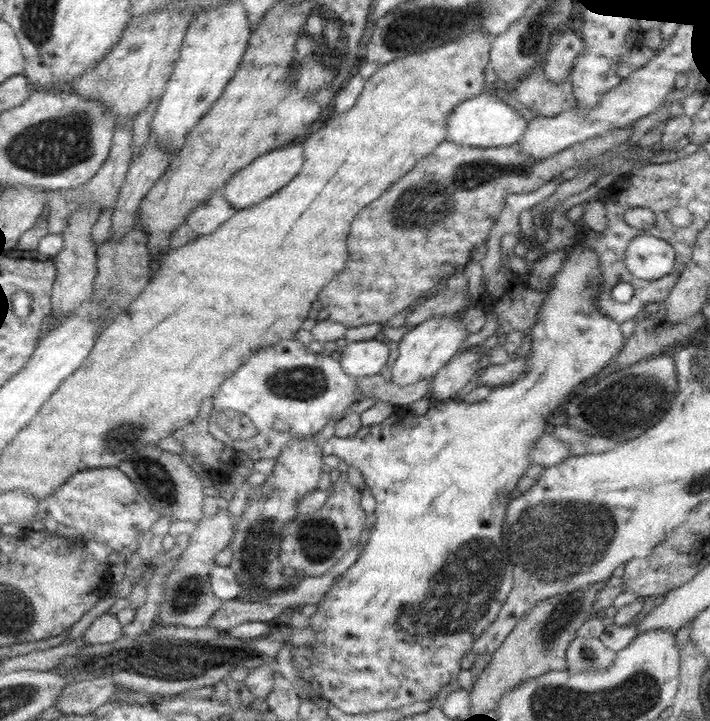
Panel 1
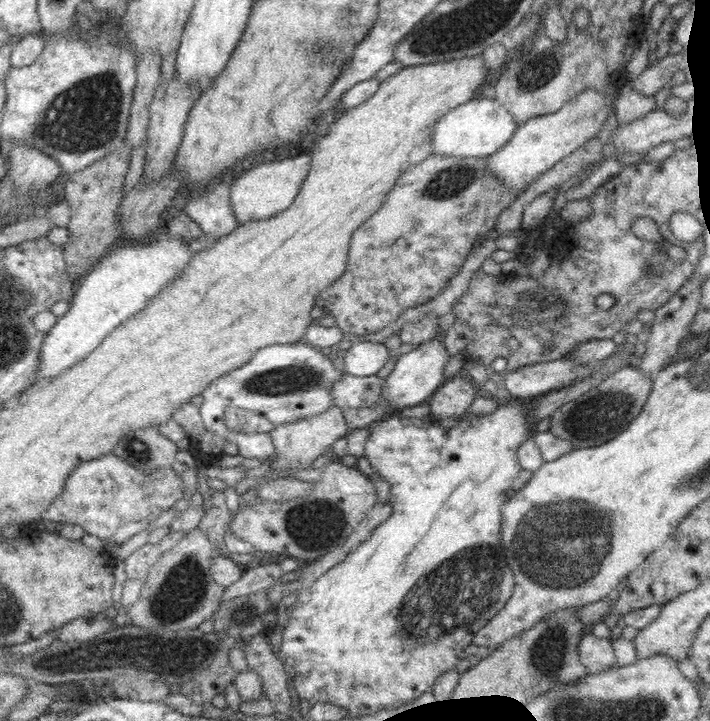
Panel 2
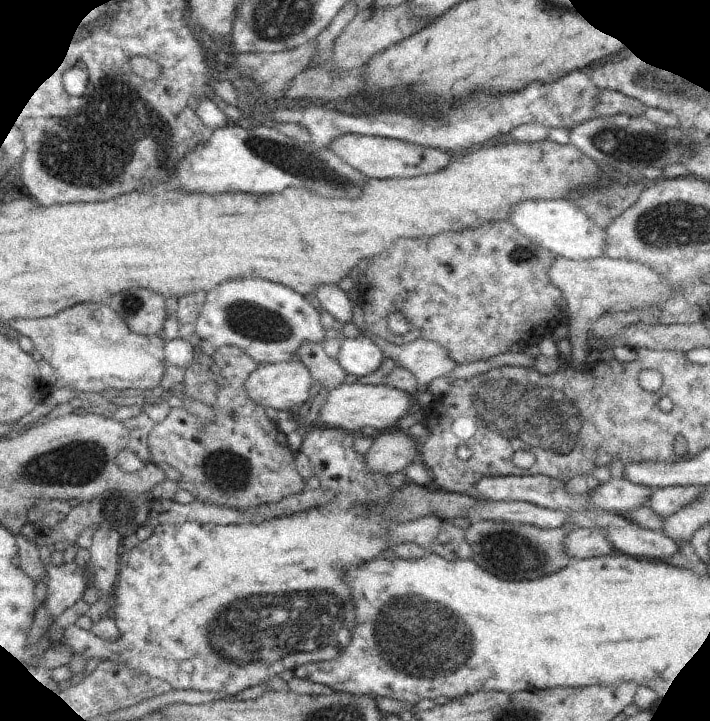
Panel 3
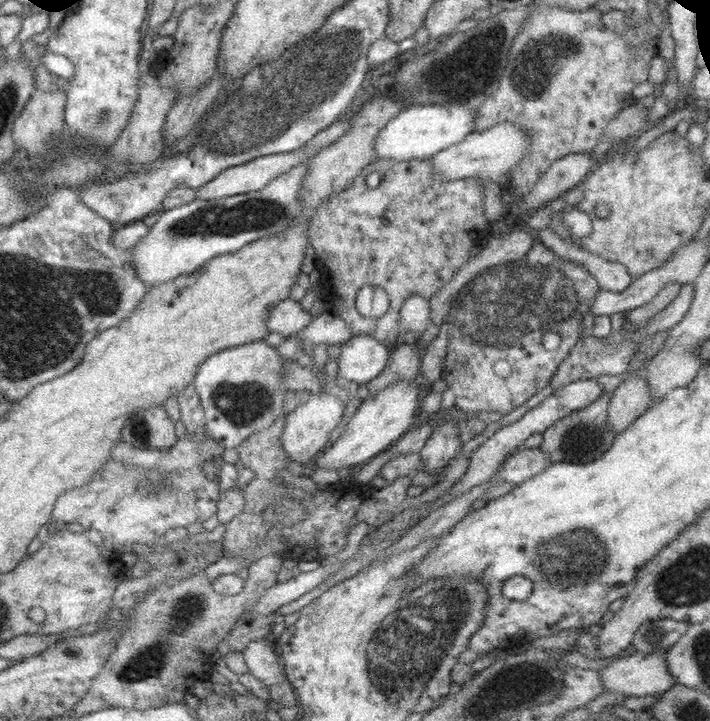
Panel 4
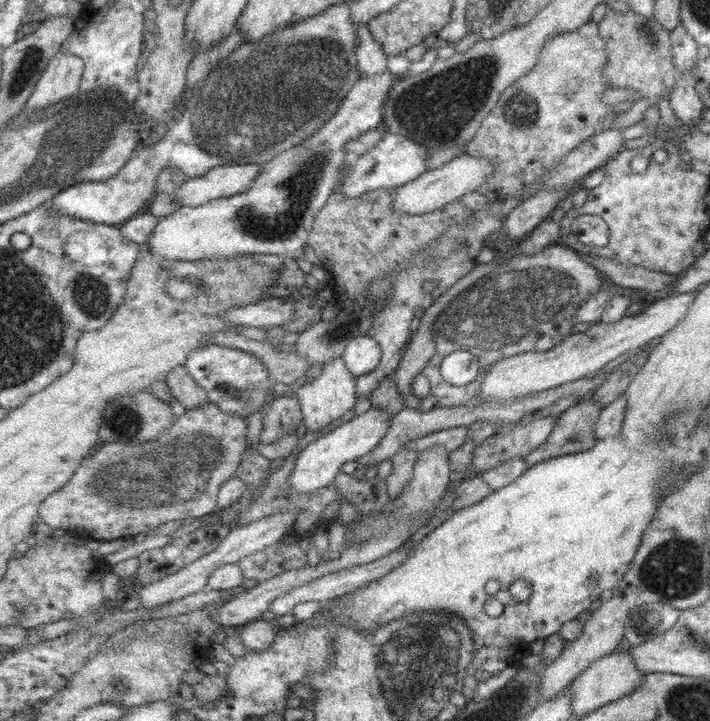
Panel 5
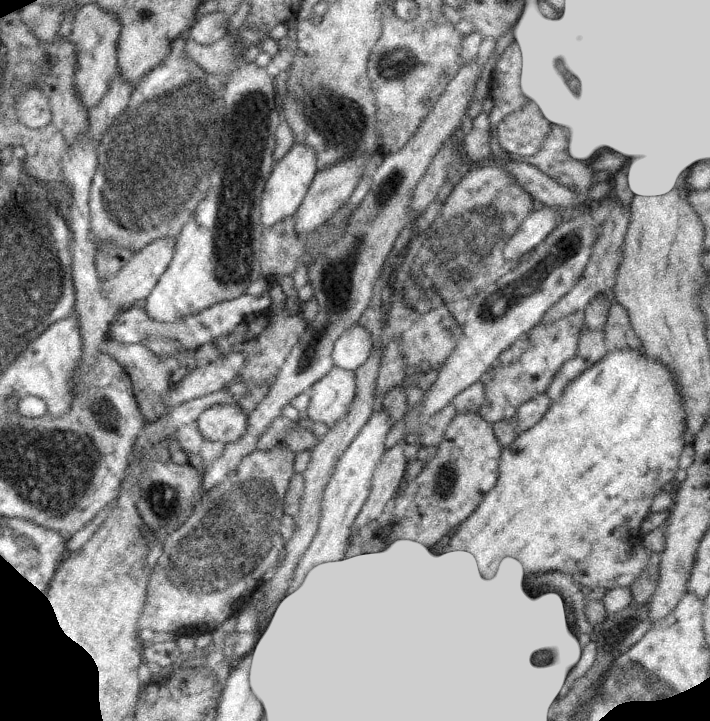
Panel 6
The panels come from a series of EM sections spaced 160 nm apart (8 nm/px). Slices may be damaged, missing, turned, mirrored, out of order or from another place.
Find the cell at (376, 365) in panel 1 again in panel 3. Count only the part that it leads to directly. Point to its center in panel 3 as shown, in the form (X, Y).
(359, 357)

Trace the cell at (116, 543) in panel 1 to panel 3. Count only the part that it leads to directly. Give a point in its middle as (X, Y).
(92, 348)

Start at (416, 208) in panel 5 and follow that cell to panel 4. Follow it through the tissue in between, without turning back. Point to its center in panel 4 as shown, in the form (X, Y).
(491, 155)

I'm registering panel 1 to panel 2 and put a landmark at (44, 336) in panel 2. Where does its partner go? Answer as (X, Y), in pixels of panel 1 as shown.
(47, 339)

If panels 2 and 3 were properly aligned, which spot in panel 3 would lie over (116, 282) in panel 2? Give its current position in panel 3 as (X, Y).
(208, 162)

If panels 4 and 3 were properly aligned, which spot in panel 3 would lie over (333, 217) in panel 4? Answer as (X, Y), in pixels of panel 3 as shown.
(411, 237)

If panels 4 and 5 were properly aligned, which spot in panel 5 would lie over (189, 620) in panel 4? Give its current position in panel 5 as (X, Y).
(185, 610)

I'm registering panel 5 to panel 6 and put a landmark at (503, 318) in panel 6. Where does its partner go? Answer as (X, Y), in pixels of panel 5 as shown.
(509, 384)

